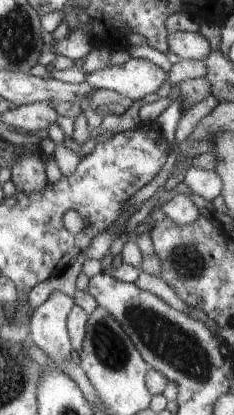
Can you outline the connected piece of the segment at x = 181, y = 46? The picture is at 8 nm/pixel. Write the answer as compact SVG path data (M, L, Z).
M177 31L168 34L167 45L177 57L189 61L204 61L210 54L210 43L201 32Z

